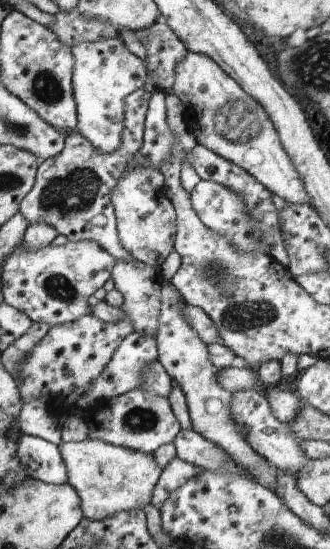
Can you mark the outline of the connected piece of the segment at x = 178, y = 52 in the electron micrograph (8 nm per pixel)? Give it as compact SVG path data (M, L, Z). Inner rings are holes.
M160 19L150 27L133 31L130 38L137 38L145 46L144 63L157 90L173 94L176 66L188 53L176 32L165 20Z

